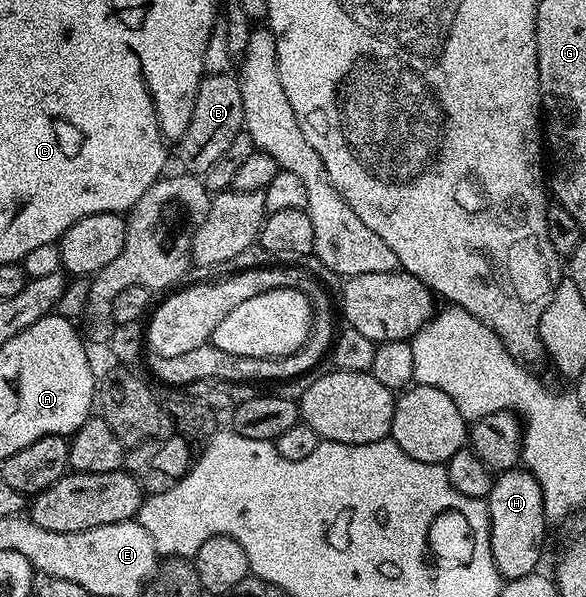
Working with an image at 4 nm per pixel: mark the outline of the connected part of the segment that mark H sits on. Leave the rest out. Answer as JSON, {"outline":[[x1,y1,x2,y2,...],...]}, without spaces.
{"outline":[[526,469,504,471,494,476,485,500,491,522,491,552,504,580,536,574,549,520,543,511,543,494,537,477]]}

